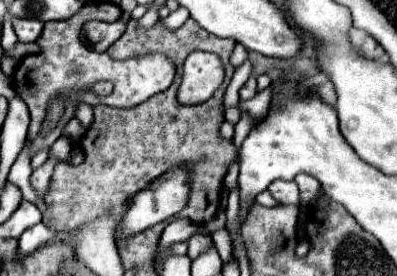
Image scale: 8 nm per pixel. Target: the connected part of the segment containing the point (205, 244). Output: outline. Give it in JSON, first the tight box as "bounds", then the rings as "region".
{"bounds":[188,235,212,259],"region":[[[194,235],[190,241],[188,241],[188,257],[190,259],[196,259],[198,255],[202,255],[204,251],[208,251],[212,247],[212,237],[210,235]]]}

